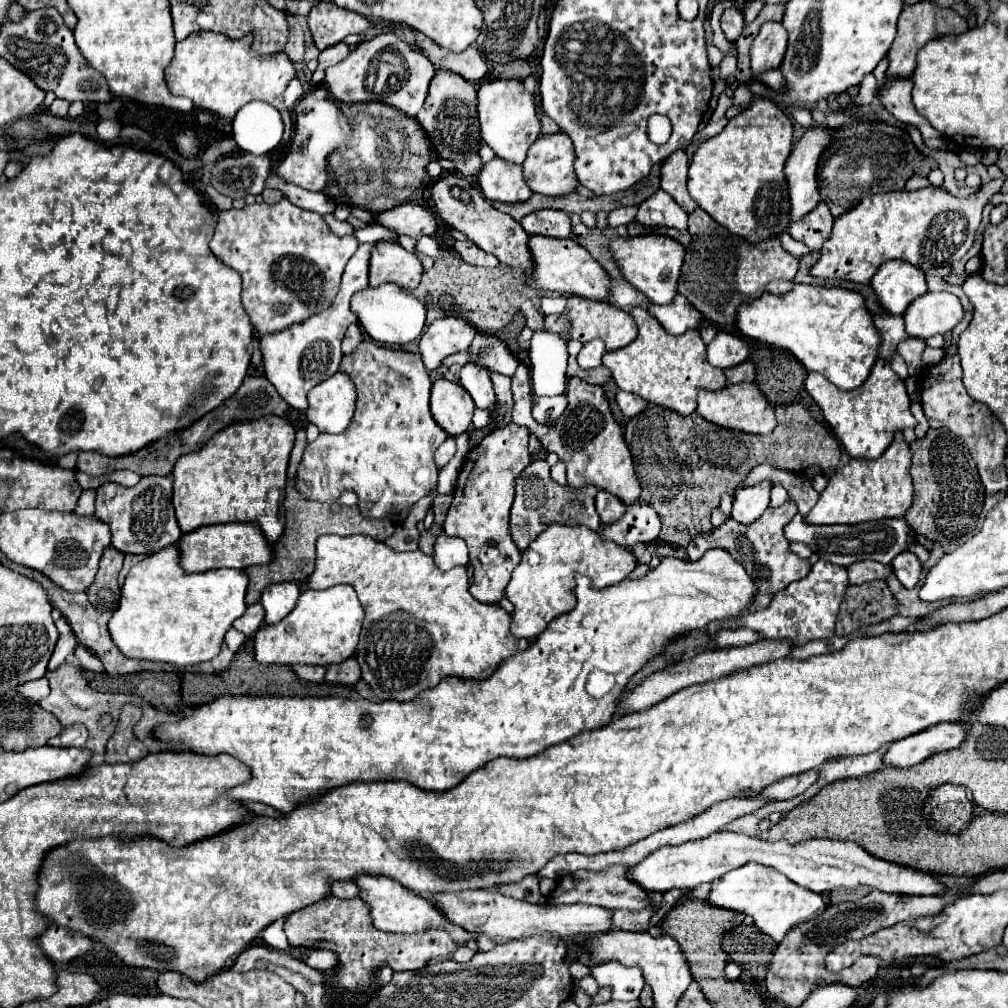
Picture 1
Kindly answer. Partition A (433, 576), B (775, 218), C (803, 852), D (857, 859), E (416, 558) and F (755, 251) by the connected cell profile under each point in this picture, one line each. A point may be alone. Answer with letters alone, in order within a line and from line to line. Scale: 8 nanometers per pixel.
A E
B
C D
F

